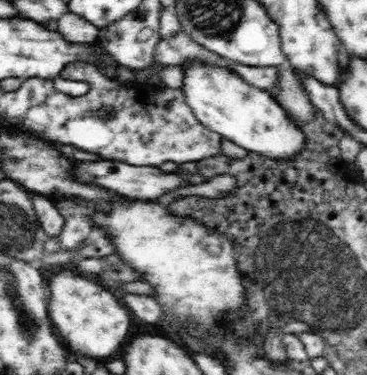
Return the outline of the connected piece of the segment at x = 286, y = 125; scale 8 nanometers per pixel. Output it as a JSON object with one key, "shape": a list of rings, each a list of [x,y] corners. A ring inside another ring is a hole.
{"shape":[[[194,59],[186,61],[184,70],[184,85],[181,92],[185,96],[185,103],[192,109],[193,114],[209,131],[219,134],[222,138],[234,142],[246,151],[262,152],[275,160],[286,160],[301,151],[303,136],[297,127],[290,122],[287,112],[272,98],[268,90],[260,90],[248,83],[227,65],[215,65],[211,61]]]}

